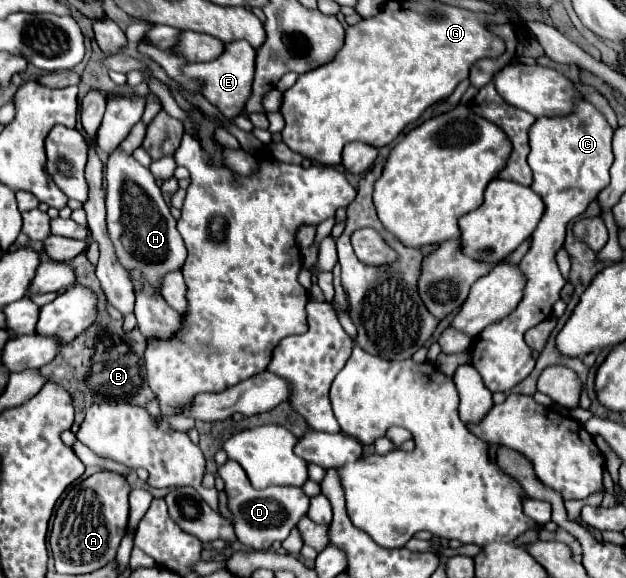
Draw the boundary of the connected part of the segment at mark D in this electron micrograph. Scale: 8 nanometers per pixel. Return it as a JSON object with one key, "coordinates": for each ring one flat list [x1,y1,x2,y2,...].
{"coordinates":[[227,460,223,466,219,466,217,474,225,482,229,510,235,516,235,534,239,542,247,548,269,550,273,542,283,542,289,532,297,528,299,520,309,512,309,496,301,488,269,486,265,490,257,490,251,486,245,470,235,460]]}

